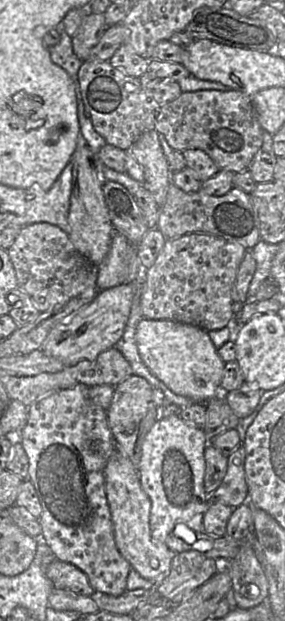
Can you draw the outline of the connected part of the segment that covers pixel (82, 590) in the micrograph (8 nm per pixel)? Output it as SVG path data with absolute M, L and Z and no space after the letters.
M55 559L47 566L45 574L55 589L69 590L82 596L95 593L86 574L71 563Z

